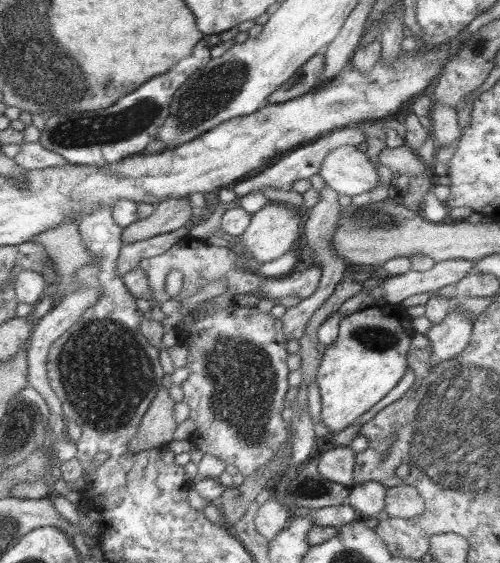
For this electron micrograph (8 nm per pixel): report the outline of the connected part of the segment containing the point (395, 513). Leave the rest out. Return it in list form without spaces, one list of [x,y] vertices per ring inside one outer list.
[[[389,487],[386,490],[384,511],[390,518],[413,518],[424,511],[424,500],[415,487]]]

